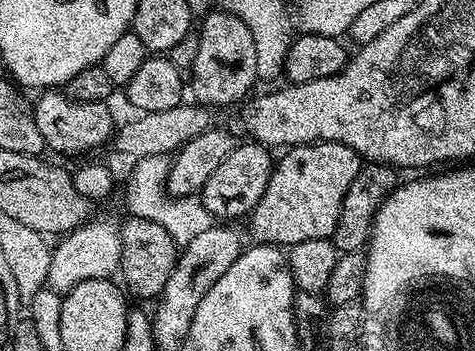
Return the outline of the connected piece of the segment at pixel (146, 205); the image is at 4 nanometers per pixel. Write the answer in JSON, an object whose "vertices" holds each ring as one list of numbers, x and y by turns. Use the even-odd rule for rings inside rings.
{"vertices":[[162,155,136,160,127,189,128,214,136,219,155,221,163,225,179,247,184,247,199,237,200,233,214,226,215,220,204,203,196,196,172,197,165,187,169,176,168,158]]}

